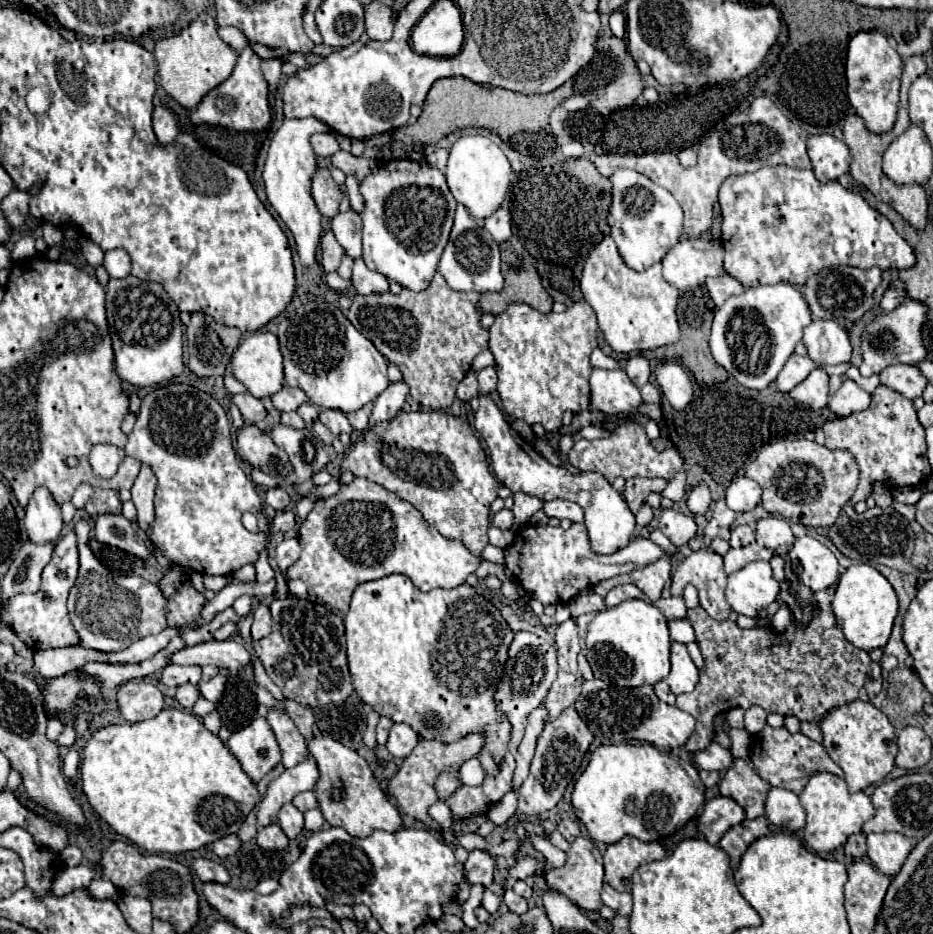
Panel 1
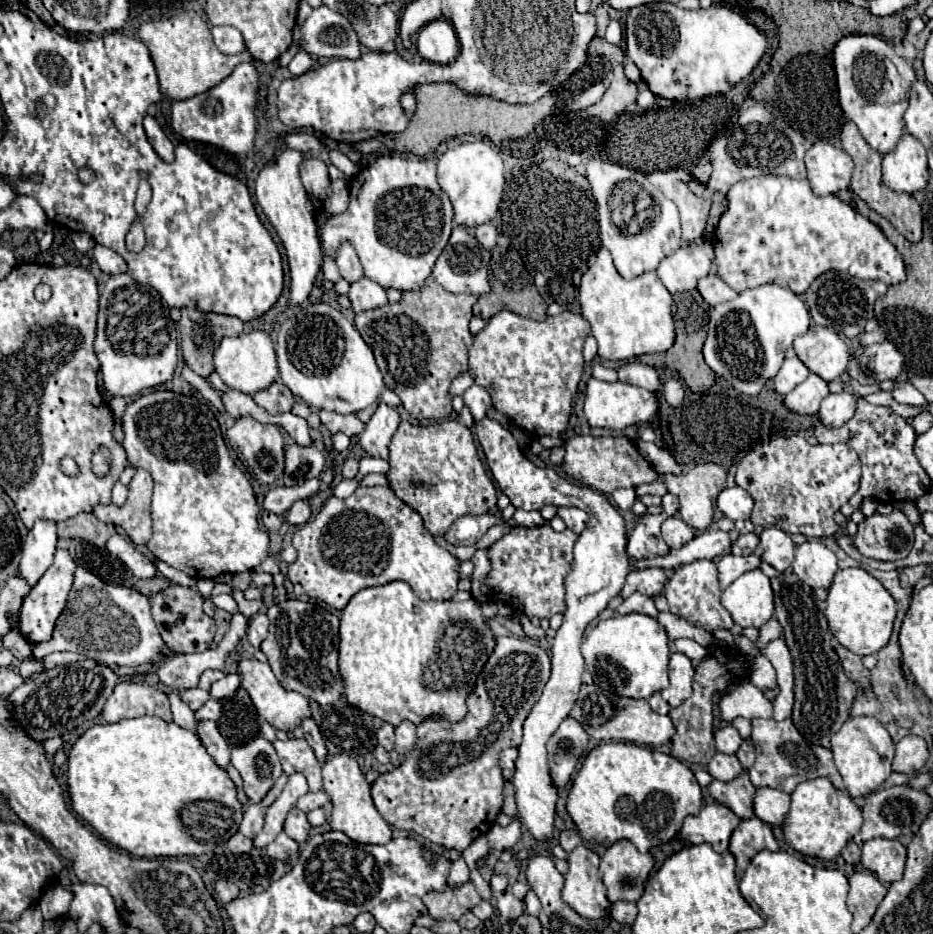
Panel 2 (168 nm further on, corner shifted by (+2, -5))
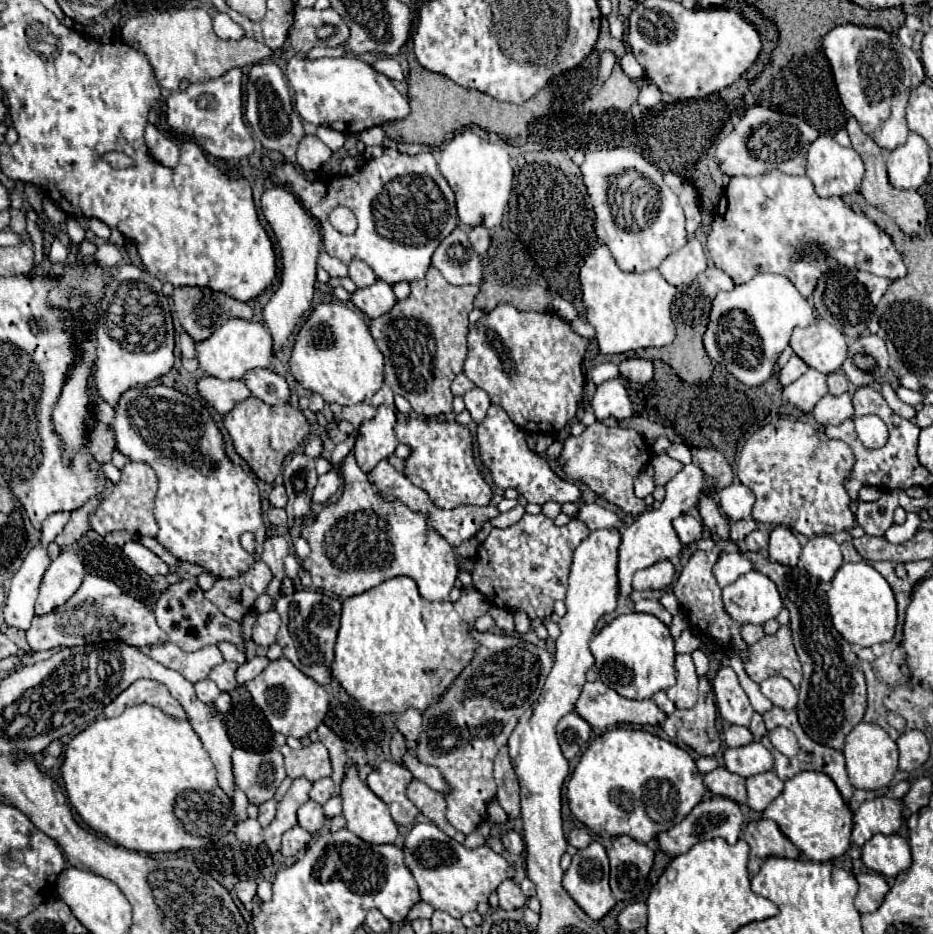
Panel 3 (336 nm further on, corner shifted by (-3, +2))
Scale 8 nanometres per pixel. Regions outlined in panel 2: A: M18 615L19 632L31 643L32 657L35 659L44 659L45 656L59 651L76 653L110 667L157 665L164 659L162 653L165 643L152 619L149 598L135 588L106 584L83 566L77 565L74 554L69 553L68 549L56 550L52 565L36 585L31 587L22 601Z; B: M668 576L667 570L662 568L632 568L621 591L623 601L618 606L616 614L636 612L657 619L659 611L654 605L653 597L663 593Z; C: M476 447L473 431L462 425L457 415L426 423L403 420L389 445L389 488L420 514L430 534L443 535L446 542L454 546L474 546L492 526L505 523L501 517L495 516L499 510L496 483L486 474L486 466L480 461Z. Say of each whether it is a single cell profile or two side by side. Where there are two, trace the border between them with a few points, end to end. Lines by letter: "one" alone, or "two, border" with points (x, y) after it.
A: two, border (77, 565), (66, 603), (57, 616), (49, 639), (31, 643)
B: two, border (652, 597), (640, 591), (634, 591), (623, 599)
C: two, border (494, 513), (462, 514), (442, 534)

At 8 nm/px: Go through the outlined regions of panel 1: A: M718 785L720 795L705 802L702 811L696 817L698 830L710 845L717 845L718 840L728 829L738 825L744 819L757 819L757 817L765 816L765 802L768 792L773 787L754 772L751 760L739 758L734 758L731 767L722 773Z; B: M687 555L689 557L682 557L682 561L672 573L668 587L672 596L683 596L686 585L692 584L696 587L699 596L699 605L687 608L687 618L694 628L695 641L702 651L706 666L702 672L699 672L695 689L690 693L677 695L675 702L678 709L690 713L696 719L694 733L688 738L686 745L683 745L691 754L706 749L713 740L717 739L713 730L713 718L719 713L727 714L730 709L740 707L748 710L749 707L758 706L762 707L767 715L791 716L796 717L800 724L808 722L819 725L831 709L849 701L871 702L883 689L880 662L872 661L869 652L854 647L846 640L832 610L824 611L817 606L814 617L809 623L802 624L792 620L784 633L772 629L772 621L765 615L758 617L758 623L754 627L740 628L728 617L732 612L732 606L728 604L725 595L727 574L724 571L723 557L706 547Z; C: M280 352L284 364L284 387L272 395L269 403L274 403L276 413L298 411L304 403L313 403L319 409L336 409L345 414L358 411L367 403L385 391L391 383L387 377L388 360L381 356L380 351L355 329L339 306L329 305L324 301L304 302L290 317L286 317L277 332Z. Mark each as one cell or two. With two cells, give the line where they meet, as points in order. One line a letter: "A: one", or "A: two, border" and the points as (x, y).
A: two, border (720, 794), (735, 800), (743, 808), (747, 817)
B: two, border (699, 603), (713, 618), (717, 620), (728, 618)
C: two, border (285, 384), (298, 387), (309, 401)

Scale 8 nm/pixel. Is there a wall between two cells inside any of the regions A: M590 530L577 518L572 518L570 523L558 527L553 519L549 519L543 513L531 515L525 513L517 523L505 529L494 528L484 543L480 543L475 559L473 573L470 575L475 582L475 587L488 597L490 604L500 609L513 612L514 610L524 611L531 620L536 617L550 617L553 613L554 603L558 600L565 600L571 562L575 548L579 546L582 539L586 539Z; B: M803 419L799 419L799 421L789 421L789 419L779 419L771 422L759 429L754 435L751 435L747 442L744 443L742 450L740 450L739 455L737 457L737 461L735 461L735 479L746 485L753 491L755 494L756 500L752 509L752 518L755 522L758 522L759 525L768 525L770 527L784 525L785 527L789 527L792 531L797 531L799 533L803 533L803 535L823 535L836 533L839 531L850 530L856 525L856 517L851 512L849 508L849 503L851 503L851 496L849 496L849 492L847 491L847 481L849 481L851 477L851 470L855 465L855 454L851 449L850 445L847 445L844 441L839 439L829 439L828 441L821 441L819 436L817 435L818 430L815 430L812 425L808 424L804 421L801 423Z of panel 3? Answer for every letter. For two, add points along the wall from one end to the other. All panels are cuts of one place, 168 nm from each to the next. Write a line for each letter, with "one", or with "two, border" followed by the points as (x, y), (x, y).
A: one
B: one

